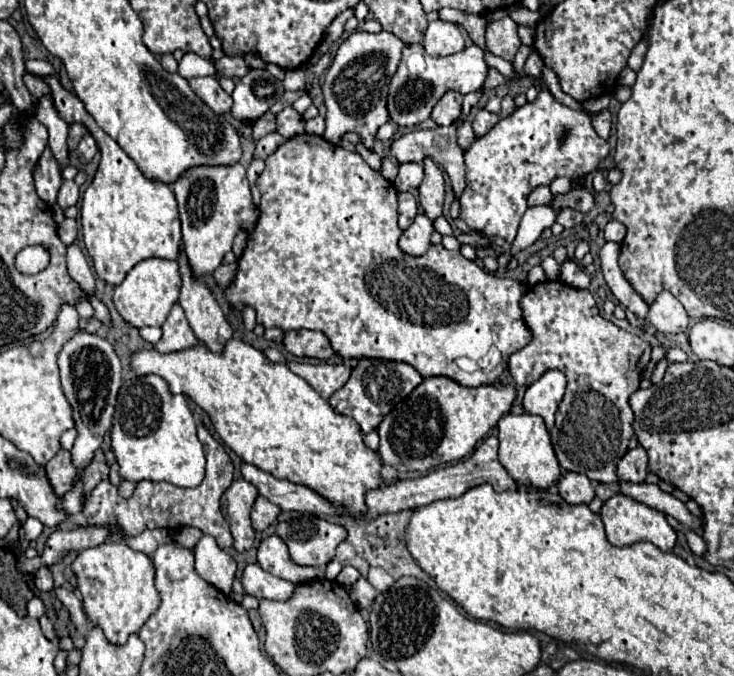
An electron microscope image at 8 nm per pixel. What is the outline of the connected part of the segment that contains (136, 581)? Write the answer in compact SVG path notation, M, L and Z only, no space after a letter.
M106 541L80 551L72 563L72 571L78 579L78 591L82 593L82 607L88 621L98 625L114 645L124 645L128 635L138 633L160 605L160 595L154 587L152 559L122 541Z

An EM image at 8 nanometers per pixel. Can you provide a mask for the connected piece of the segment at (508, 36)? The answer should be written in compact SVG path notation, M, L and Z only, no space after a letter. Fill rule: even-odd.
M504 17L500 21L490 21L486 27L486 49L488 53L512 61L520 43L516 21L512 17Z

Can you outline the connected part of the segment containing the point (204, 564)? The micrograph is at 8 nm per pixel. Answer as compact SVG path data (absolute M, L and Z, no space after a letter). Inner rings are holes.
M204 535L198 545L194 547L194 559L196 559L196 573L214 585L222 593L232 591L232 581L236 575L236 561L218 547L216 539L210 535Z

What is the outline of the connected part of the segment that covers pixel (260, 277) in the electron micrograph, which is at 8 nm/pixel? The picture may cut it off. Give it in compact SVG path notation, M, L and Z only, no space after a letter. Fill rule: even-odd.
M302 133L302 135L296 135L296 137L288 139L286 143L282 143L266 159L266 169L258 177L256 185L258 185L258 189L262 193L262 201L260 201L262 215L260 215L260 219L256 223L256 229L252 231L252 235L248 239L248 245L246 245L242 257L238 259L238 271L236 271L234 281L224 289L224 297L238 311L242 311L244 307L252 307L256 311L256 321L262 327L266 327L266 329L268 327L278 327L282 331L316 329L316 331L322 331L324 335L328 335L334 351L338 355L342 355L344 359L350 359L350 357L356 357L356 359L372 357L372 359L404 361L404 363L412 365L414 369L418 369L418 373L422 377L442 375L442 377L448 377L448 379L464 385L464 387L480 387L480 385L494 385L494 383L498 383L498 377L506 369L506 367L502 367L504 361L508 361L508 357L514 351L518 351L518 349L522 349L522 347L526 347L530 343L532 331L524 323L524 317L522 317L522 311L520 311L520 297L524 295L526 285L520 283L520 281L508 279L508 277L496 277L494 273L486 273L476 261L470 261L470 259L462 257L460 251L448 251L448 249L444 249L442 243L440 245L432 245L428 249L428 253L422 255L422 257L412 257L412 255L406 255L404 251L400 251L400 247L398 247L400 227L396 223L396 207L398 207L396 205L398 203L396 189L394 189L394 185L390 181L386 181L382 177L382 173L370 169L370 165L358 153L346 151L340 145L332 145L324 137ZM494 335L498 337L496 349L502 353L502 361L492 371L482 371L482 369L464 371L460 367L458 359L480 361L482 357L488 355L490 347L494 345L494 339L492 339Z

